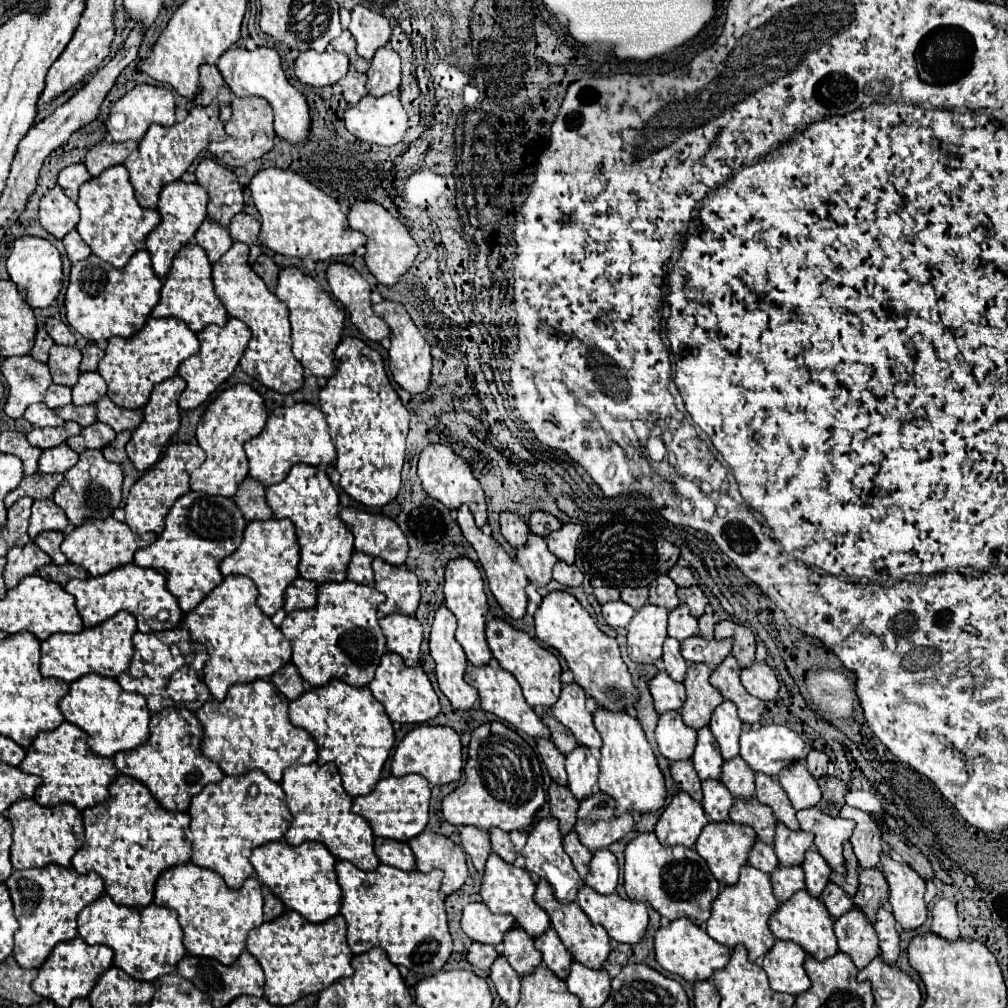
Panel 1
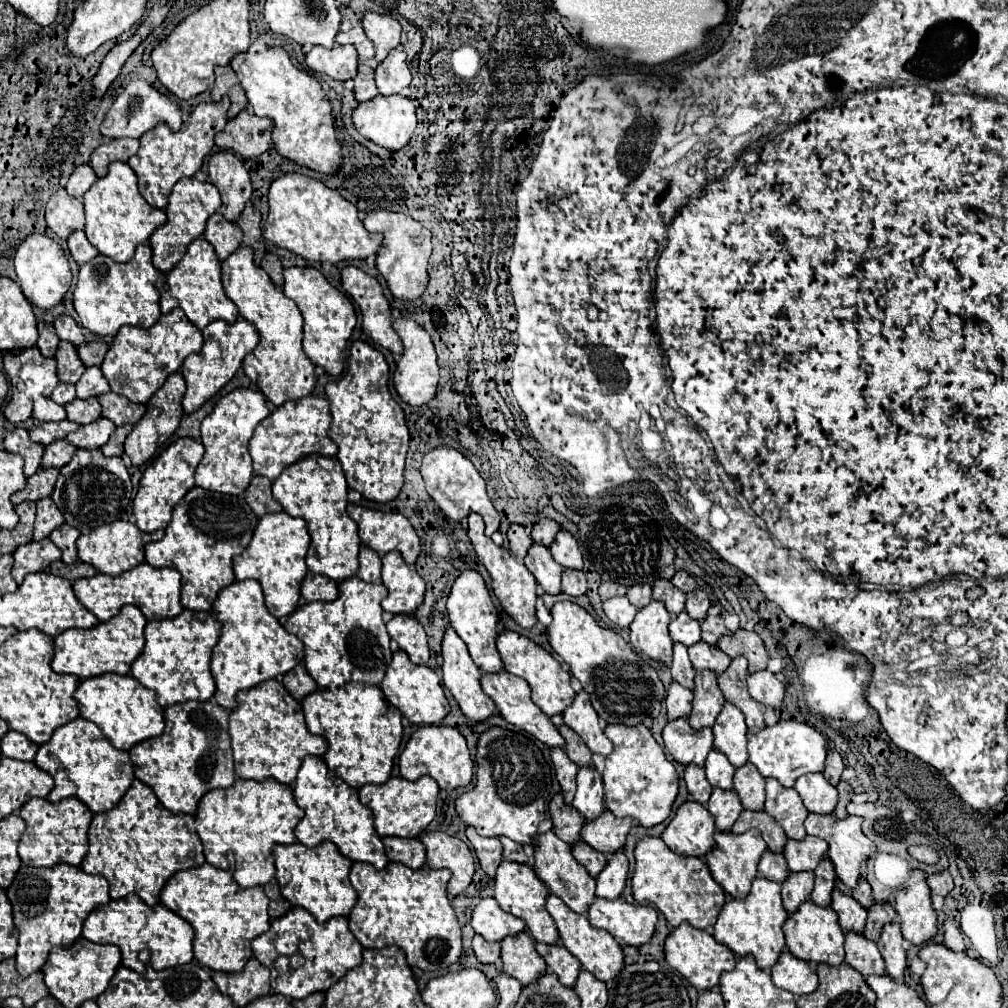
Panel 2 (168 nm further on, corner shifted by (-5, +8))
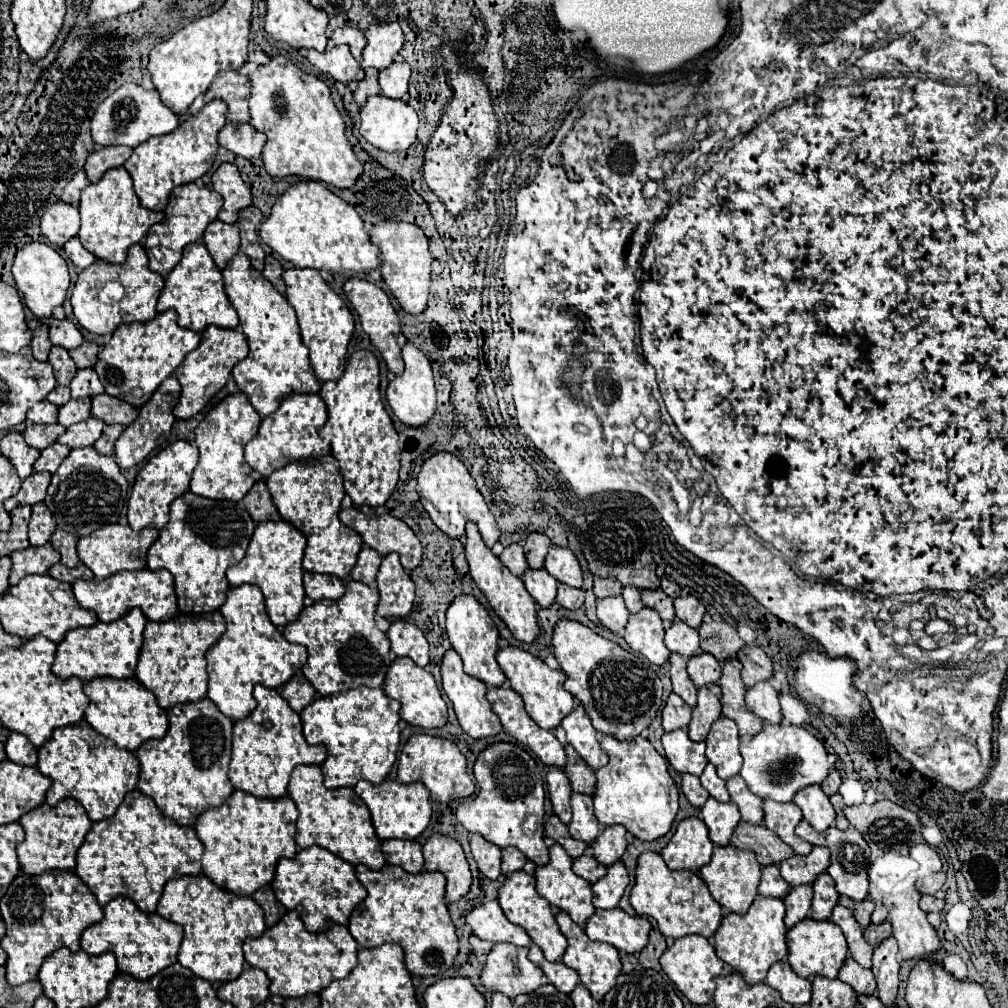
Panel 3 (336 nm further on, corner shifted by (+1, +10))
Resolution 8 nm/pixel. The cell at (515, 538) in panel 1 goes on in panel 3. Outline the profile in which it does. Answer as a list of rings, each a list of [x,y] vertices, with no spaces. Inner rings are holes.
[[[510,544],[504,548],[504,552],[500,554],[500,560],[508,566],[508,570],[512,570],[516,576],[522,576],[522,572],[528,568],[526,556],[524,556],[524,548],[522,544]]]

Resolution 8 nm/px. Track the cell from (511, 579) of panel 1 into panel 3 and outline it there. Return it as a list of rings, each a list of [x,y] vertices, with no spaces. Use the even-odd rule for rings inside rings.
[[[468,520],[466,522],[466,560],[470,566],[470,574],[474,578],[474,582],[478,584],[478,588],[482,590],[482,594],[486,596],[488,604],[494,608],[494,612],[504,620],[504,624],[510,628],[510,632],[514,634],[514,638],[522,640],[522,642],[532,642],[540,628],[536,622],[536,608],[534,608],[534,598],[528,594],[528,590],[524,588],[522,578],[514,576],[502,562],[498,556],[492,554],[492,550],[482,542],[478,526]]]

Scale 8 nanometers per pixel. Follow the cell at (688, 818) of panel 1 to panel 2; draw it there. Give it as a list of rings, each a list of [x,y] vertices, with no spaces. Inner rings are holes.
[[[684,802],[662,834],[662,840],[680,856],[702,858],[714,850],[714,830],[714,818],[702,804]]]

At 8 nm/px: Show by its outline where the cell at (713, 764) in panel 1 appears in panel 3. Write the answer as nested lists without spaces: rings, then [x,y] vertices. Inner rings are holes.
[[[708,764],[708,768],[704,768],[700,780],[702,780],[702,786],[710,792],[712,798],[716,798],[720,802],[728,802],[730,800],[728,790],[726,790],[726,782],[716,774],[716,766],[714,764]]]

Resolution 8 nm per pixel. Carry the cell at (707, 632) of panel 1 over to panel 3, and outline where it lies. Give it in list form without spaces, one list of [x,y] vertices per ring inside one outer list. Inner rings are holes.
[[[704,622],[698,632],[700,648],[716,656],[720,662],[726,658],[736,658],[736,652],[744,646],[744,642],[736,634],[736,628],[732,628],[728,622]]]

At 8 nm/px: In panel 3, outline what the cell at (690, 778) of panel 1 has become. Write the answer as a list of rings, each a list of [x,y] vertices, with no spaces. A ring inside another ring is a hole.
[[[684,774],[682,776],[682,792],[684,796],[688,798],[688,802],[694,806],[694,808],[702,808],[704,802],[708,800],[708,792],[704,790],[704,786],[700,784],[700,778],[694,776],[694,774]]]

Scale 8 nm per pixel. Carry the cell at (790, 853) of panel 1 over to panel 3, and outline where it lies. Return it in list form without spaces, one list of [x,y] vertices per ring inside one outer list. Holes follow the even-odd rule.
[[[814,846],[810,854],[794,854],[792,858],[786,858],[780,862],[780,874],[790,884],[812,884],[820,872],[828,868],[830,852],[828,848]]]

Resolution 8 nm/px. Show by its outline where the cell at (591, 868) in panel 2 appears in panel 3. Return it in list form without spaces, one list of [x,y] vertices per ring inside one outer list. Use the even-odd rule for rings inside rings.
[[[582,854],[574,858],[574,872],[588,882],[596,882],[606,874],[606,866],[602,866],[592,854]]]

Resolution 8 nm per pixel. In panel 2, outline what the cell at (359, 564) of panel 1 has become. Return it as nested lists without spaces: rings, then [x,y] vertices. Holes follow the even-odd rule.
[[[362,546],[358,578],[364,582],[380,582],[380,570],[382,570],[382,560],[380,560],[378,552]]]

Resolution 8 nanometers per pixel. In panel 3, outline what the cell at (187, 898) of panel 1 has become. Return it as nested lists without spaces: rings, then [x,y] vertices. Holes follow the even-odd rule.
[[[180,876],[166,882],[156,912],[184,928],[184,940],[178,952],[178,962],[190,968],[196,976],[210,982],[228,982],[240,976],[246,966],[242,944],[248,936],[264,932],[264,910],[256,900],[242,898],[214,884],[208,876]]]

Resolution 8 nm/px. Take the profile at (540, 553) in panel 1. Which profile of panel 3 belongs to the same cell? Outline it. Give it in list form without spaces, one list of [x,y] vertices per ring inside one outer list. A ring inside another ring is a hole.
[[[528,568],[522,576],[524,584],[526,584],[526,590],[530,592],[530,596],[542,606],[550,606],[556,598],[556,586],[558,586],[558,580],[548,576],[546,568]]]

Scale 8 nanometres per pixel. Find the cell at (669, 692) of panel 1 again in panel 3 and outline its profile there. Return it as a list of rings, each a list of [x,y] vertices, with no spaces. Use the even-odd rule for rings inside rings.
[[[670,694],[666,700],[666,706],[662,710],[662,726],[666,732],[670,730],[678,730],[678,728],[688,728],[690,722],[690,714],[692,708],[678,696],[678,694]]]

